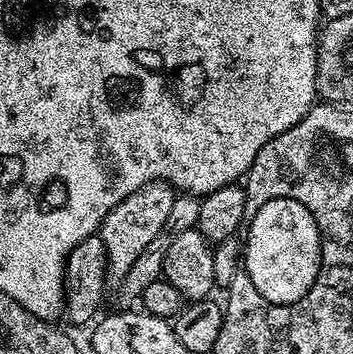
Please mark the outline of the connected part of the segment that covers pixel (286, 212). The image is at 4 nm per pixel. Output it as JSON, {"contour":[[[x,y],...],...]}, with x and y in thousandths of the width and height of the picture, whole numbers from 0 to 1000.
{"contour":[[[779,545],[734,573],[717,613],[694,613],[683,754],[705,771],[705,799],[728,811],[745,845],[785,856],[836,856],[858,845],[904,782],[909,720],[909,636],[881,585],[853,562],[813,545]]]}

